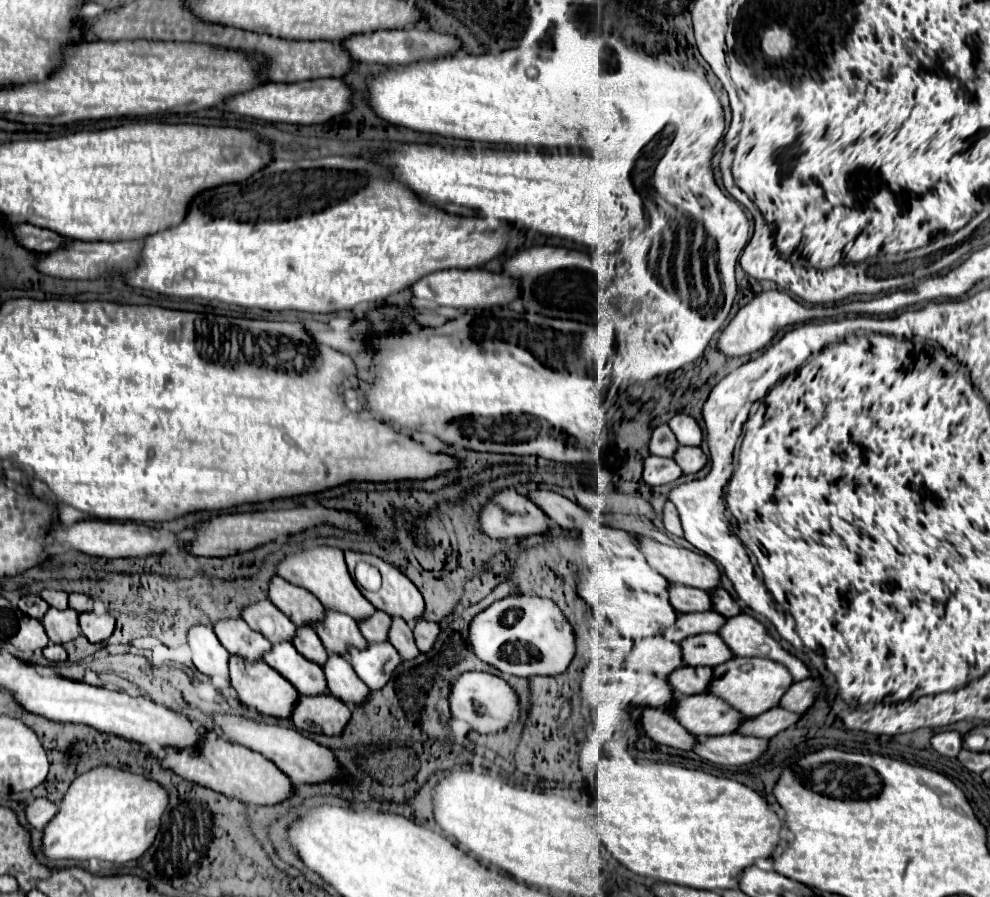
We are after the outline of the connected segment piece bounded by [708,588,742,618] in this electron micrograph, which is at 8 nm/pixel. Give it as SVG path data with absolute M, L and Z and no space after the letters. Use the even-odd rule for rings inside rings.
M716 588L716 590L712 590L712 592L708 592L710 594L710 604L712 604L712 612L716 612L716 614L722 614L722 616L736 616L736 614L740 614L742 610L738 608L738 604L732 600L732 596L726 592L726 590L722 590L722 588Z

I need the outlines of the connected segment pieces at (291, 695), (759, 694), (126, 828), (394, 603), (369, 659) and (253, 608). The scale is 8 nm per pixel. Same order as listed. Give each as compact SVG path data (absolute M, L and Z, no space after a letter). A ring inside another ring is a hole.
M230 656L228 668L230 668L230 684L236 690L242 704L246 704L248 708L256 708L260 714L266 716L288 718L288 708L292 708L292 700L296 700L298 692L274 668L270 668L264 662L248 662L242 656Z
M732 658L732 660L712 668L712 682L708 686L708 694L724 700L728 706L732 706L742 716L752 718L752 716L758 716L758 714L774 708L790 684L792 684L792 678L788 676L788 670L774 660Z
M94 768L78 776L64 798L56 816L42 832L42 854L46 864L60 860L100 860L124 864L140 858L156 838L160 816L166 808L166 792L156 782L118 768Z
M346 550L344 558L352 576L354 576L356 562L370 562L380 570L382 588L378 592L368 592L358 584L360 592L372 602L374 608L380 608L388 612L390 616L400 616L408 624L414 624L422 616L424 600L420 592L414 588L414 584L408 580L408 576L404 576L398 568L394 568L392 564L384 562L382 558L374 554L364 554L364 552L354 552L354 550Z
M370 642L364 650L348 646L346 658L368 688L382 688L400 664L400 654L390 642Z
M260 600L254 602L246 608L242 608L242 618L246 620L246 624L260 632L266 640L270 640L272 644L276 640L292 640L292 632L296 630L296 626L290 622L290 618L286 614L282 614L270 600Z

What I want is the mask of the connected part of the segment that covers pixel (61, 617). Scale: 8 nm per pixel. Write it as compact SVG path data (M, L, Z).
M48 608L46 616L42 618L42 626L54 644L64 644L80 636L78 628L78 612L72 608L58 610L58 608Z

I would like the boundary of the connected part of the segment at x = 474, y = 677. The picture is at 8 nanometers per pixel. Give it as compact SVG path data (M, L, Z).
M464 672L462 678L458 678L454 692L450 694L450 712L452 718L468 722L472 730L490 734L504 730L510 722L514 722L518 716L518 698L514 690L498 676L492 676L488 672Z

